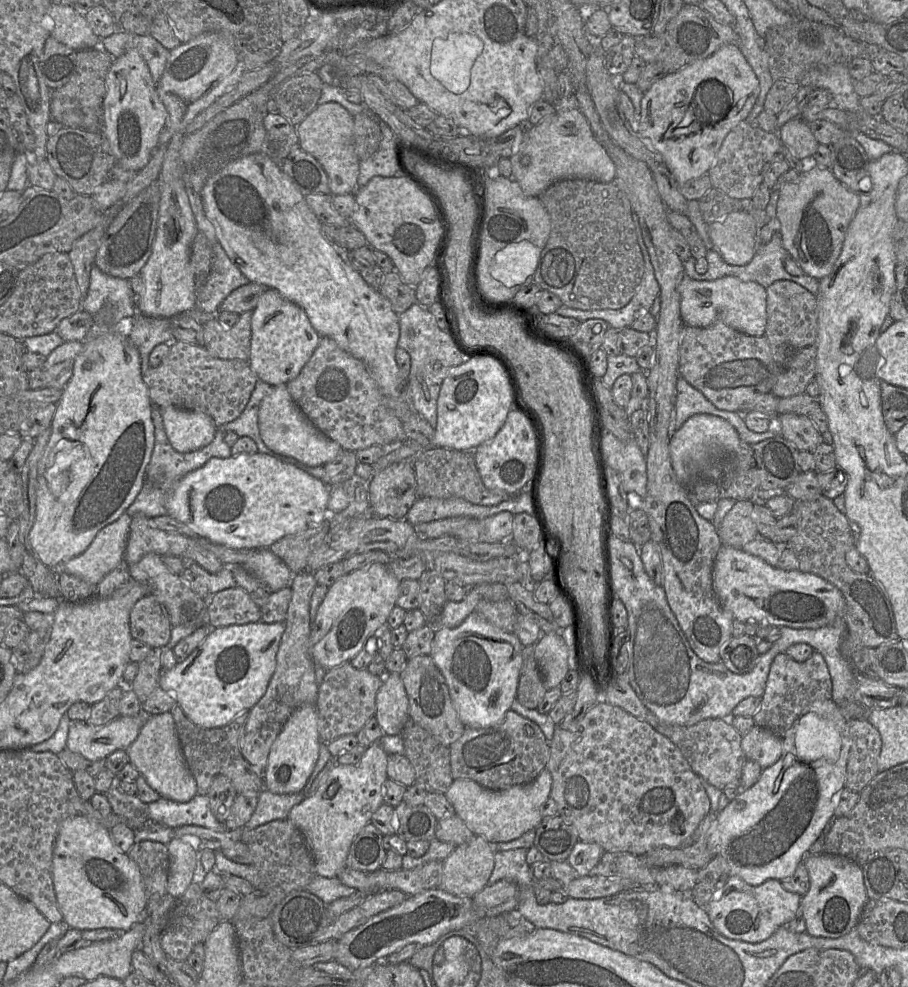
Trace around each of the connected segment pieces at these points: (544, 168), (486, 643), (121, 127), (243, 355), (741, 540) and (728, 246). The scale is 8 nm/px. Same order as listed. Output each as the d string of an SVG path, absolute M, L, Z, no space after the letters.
M566 109L530 126L518 151L510 158L512 175L527 196L539 197L553 183L568 179L589 179L609 183L616 178L616 166L604 146L596 140L587 119L576 109Z
M475 611L459 626L435 632L430 657L444 677L465 727L486 728L503 721L516 699L523 648L514 633L500 630Z
M127 50L114 58L105 78L103 99L103 135L107 139L117 164L126 170L139 172L150 161L158 147L159 134L165 126L168 112L159 99L156 84L139 52Z
M252 311L239 315L232 327L223 327L214 317L202 324L203 347L216 358L248 360L251 341Z
M737 500L716 528L723 545L741 549L758 536L750 500Z
M744 210L734 211L708 225L713 249L730 265L748 264L755 254L756 226Z

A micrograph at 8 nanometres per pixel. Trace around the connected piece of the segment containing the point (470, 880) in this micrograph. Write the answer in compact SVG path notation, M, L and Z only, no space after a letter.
M474 835L456 846L443 861L438 888L453 895L473 897L488 885L494 856L494 847L483 837Z

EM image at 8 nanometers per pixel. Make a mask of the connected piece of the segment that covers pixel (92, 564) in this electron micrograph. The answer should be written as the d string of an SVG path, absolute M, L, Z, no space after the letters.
M124 512L116 521L101 529L84 552L62 563L59 570L98 585L108 572L123 561L131 519Z

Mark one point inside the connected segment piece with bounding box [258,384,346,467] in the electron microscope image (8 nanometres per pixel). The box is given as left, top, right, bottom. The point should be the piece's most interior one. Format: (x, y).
(284, 428)

